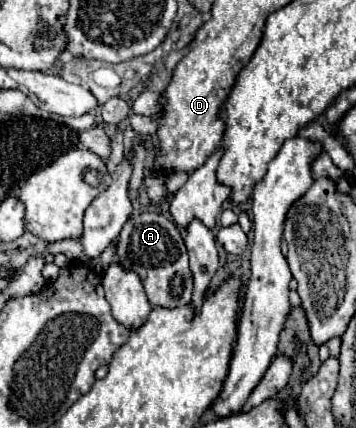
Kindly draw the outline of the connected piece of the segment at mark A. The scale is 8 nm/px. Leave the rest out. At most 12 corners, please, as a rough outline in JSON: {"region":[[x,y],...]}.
{"region":[[144,210],[116,256],[138,272],[152,306],[192,300],[180,228]]}

